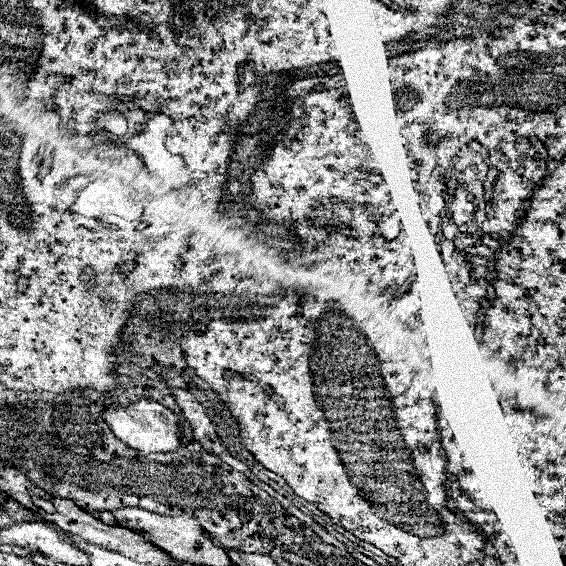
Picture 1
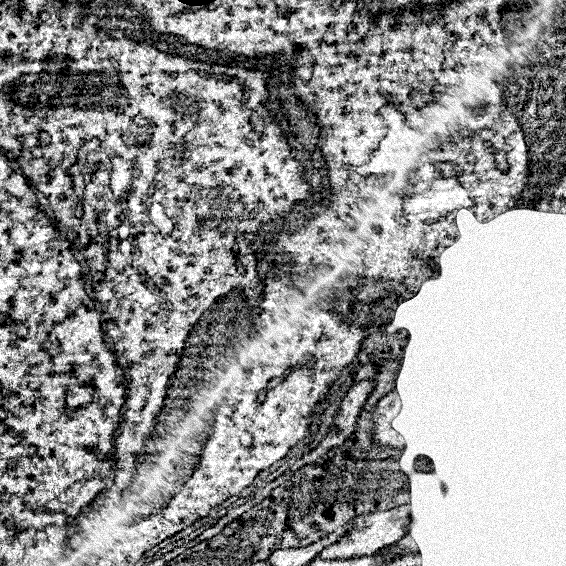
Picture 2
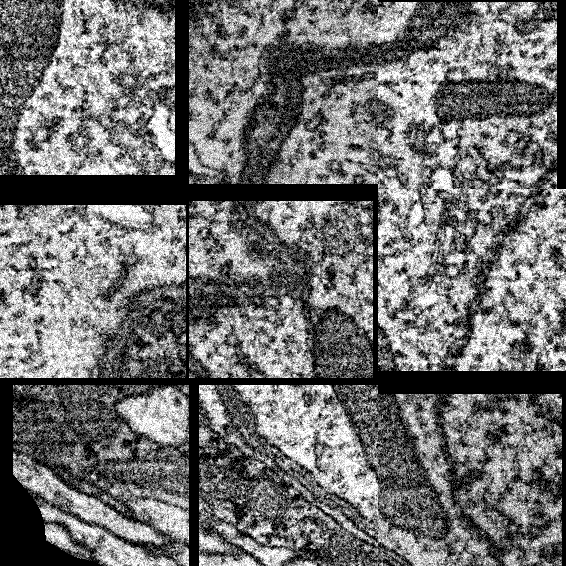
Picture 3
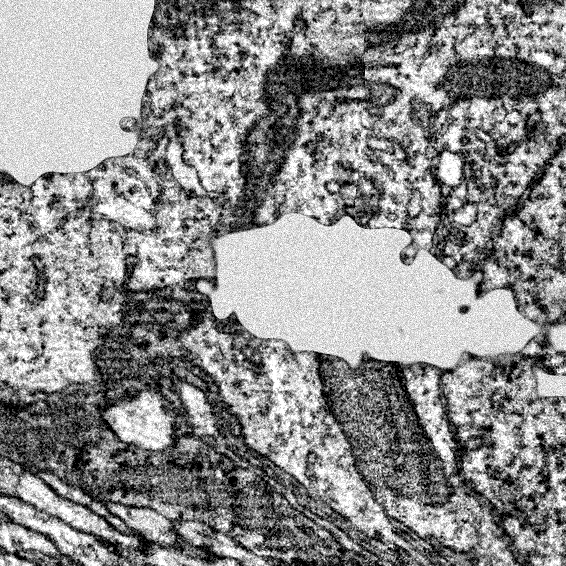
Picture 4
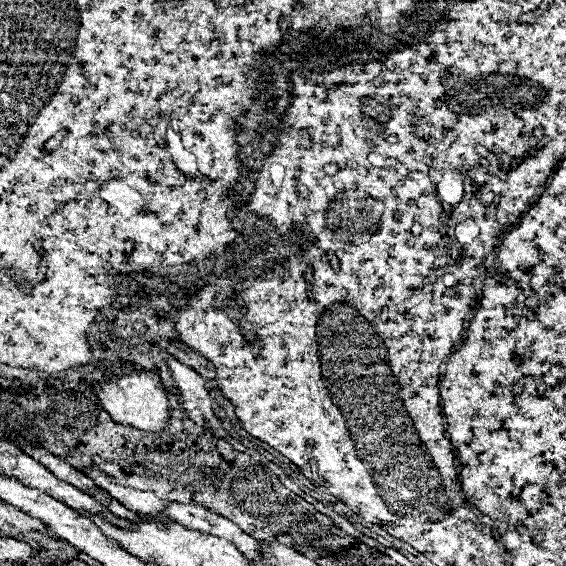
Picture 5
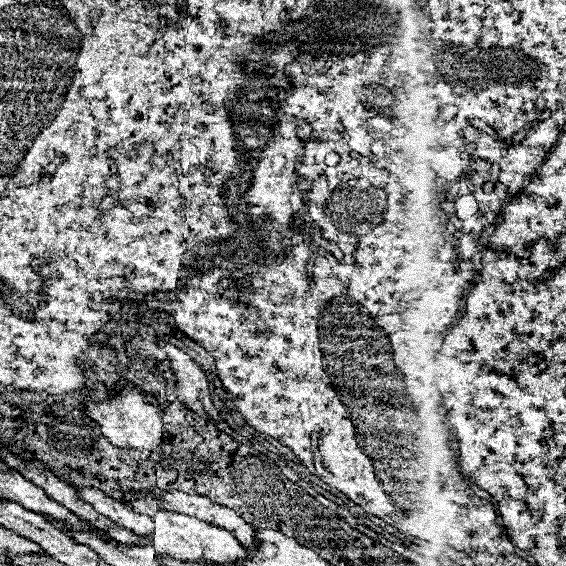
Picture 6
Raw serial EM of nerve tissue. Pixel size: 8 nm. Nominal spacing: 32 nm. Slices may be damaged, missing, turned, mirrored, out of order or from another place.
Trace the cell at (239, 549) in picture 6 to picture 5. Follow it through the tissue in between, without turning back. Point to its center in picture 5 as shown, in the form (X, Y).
(188, 552)

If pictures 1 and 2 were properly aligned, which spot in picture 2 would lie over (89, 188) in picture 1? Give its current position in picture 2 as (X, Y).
(456, 183)

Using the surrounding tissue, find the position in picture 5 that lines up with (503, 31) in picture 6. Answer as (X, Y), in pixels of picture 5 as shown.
(503, 56)

